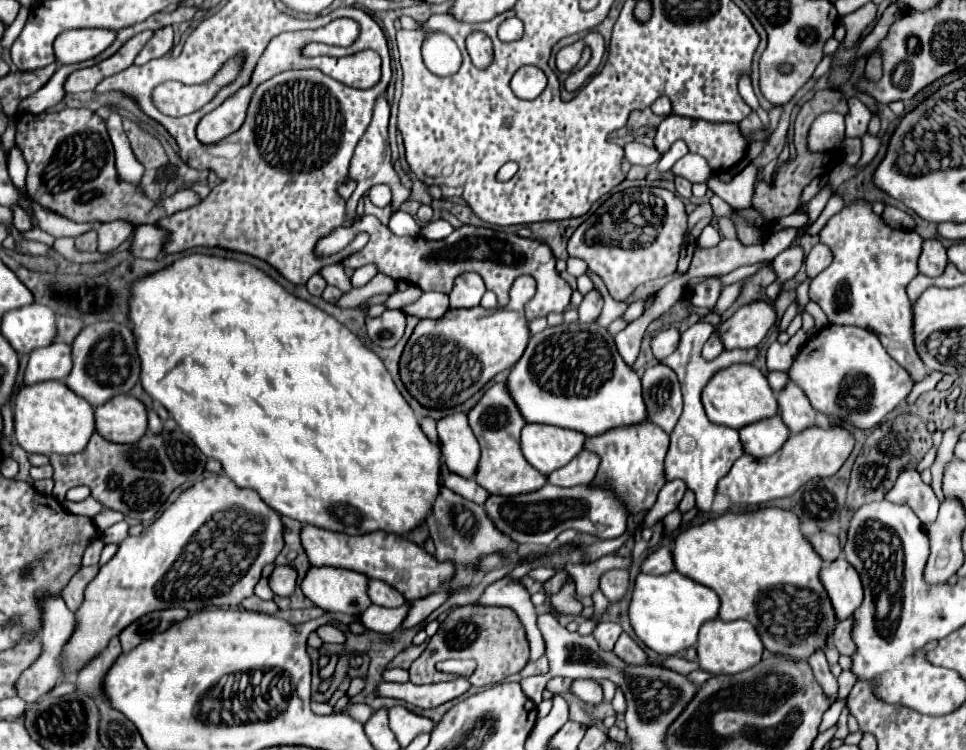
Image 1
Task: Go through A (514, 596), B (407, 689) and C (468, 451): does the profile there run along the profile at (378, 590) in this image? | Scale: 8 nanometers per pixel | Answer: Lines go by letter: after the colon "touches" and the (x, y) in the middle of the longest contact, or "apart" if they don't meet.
A: apart
B: apart
C: apart

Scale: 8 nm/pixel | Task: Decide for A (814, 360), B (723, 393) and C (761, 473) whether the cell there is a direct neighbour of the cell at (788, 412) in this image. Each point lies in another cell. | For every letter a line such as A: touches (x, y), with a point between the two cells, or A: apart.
A: touches (805, 394)
B: touches (777, 403)
C: touches (803, 429)

